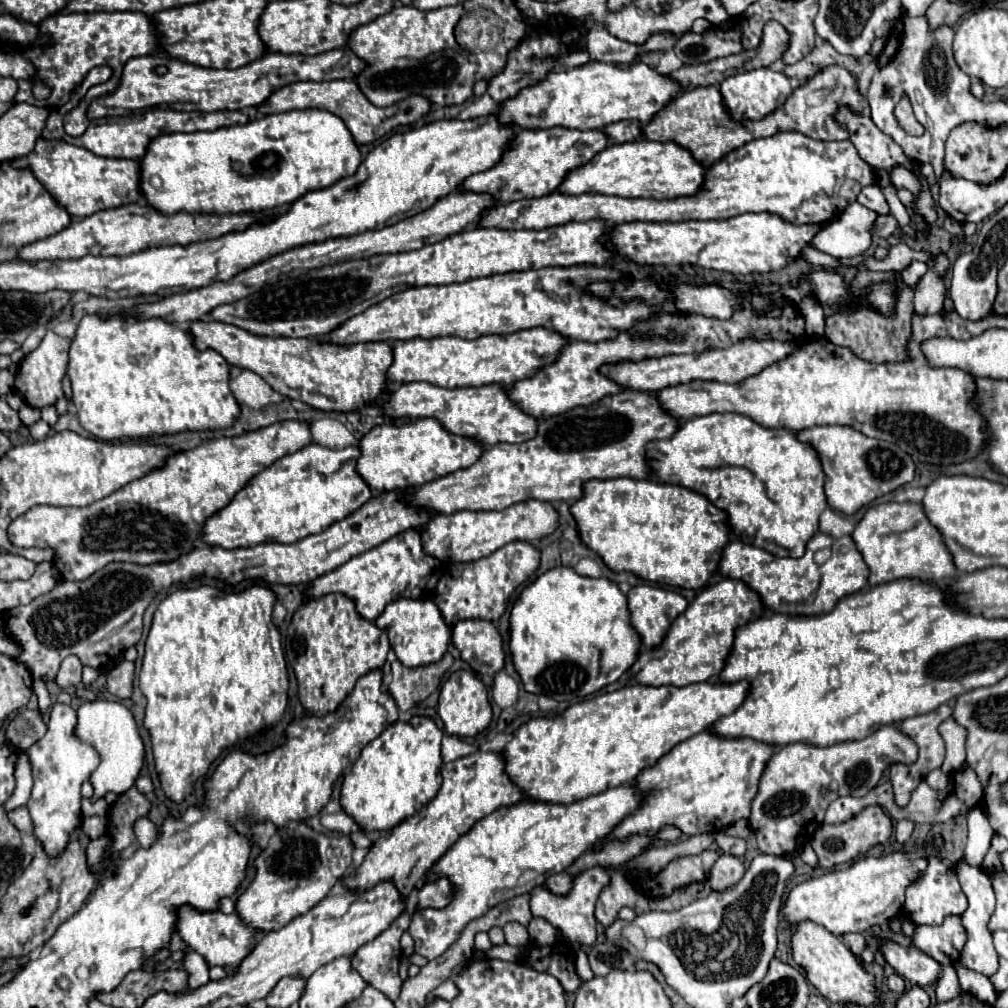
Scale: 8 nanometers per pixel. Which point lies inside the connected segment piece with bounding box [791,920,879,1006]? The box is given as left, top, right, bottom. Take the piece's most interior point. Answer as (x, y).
(828, 964)

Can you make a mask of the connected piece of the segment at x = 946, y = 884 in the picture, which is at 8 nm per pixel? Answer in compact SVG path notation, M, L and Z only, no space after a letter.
M935 856L931 864L927 866L927 872L923 872L923 880L919 884L911 884L907 888L907 900L905 900L905 910L909 918L921 926L921 924L943 924L943 920L951 914L963 914L967 910L967 896L961 890L961 884L957 880L955 866L947 858Z

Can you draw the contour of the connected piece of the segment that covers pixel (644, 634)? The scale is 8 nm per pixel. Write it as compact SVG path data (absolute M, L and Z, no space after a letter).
M649 584L631 588L627 600L631 624L639 632L645 648L657 648L665 640L673 620L689 606L681 594Z

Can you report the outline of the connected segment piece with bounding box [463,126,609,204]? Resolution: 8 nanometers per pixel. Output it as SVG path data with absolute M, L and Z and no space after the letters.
M563 126L543 130L523 128L517 132L517 138L505 152L503 160L487 172L469 176L463 182L463 188L469 192L495 192L501 204L511 204L523 198L541 198L557 192L571 170L591 162L593 156L597 156L607 146L609 136L603 130L571 130Z

